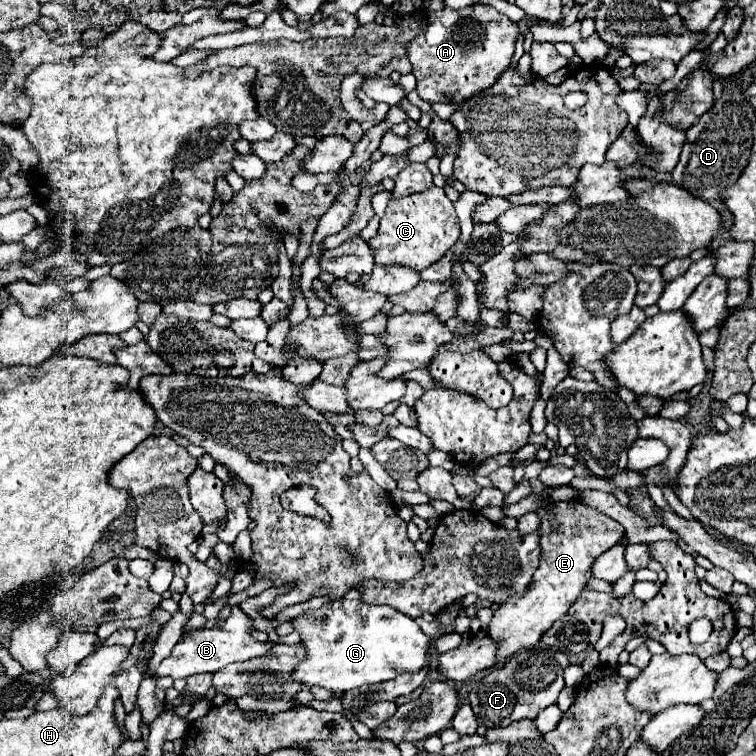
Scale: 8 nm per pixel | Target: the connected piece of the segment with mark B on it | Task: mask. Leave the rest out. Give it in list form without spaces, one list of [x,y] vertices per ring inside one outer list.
[[[231,606],[231,614],[225,620],[223,628],[205,626],[201,630],[195,630],[189,638],[175,644],[171,656],[167,656],[159,664],[159,668],[153,672],[153,676],[171,676],[173,680],[175,678],[189,678],[189,676],[199,674],[199,672],[217,672],[217,670],[229,666],[233,662],[245,662],[245,660],[269,654],[273,648],[273,642],[271,640],[265,640],[265,642],[255,640],[251,636],[253,630],[255,630],[253,620],[239,606]]]

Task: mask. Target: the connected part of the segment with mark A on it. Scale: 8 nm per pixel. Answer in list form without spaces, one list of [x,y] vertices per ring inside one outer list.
[[[473,4],[461,10],[443,8],[439,12],[429,12],[427,28],[407,46],[419,98],[427,100],[425,92],[429,82],[435,84],[435,78],[439,94],[445,96],[443,104],[461,104],[467,96],[471,98],[473,94],[487,90],[509,66],[517,36],[519,26],[493,6]]]

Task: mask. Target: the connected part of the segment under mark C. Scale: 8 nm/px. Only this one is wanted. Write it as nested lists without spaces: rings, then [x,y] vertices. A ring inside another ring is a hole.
[[[429,188],[419,194],[391,198],[381,218],[379,232],[369,246],[375,250],[375,264],[407,264],[415,270],[425,270],[435,264],[459,240],[453,202],[443,188]]]

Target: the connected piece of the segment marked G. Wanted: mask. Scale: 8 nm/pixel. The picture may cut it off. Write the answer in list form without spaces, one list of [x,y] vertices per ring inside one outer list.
[[[335,600],[329,606],[323,606],[319,610],[305,612],[295,618],[295,630],[301,634],[301,642],[307,648],[307,660],[301,662],[293,670],[293,678],[297,682],[309,684],[309,686],[323,686],[333,692],[347,692],[351,688],[361,688],[365,684],[379,684],[387,682],[403,672],[415,674],[421,672],[427,664],[427,656],[431,650],[431,638],[421,632],[419,624],[401,614],[399,610],[393,610],[391,606],[371,606],[363,600]]]

